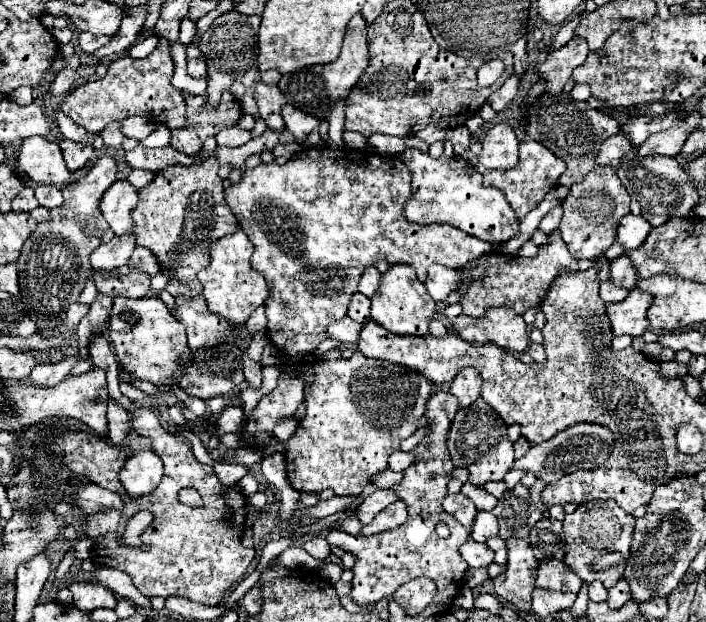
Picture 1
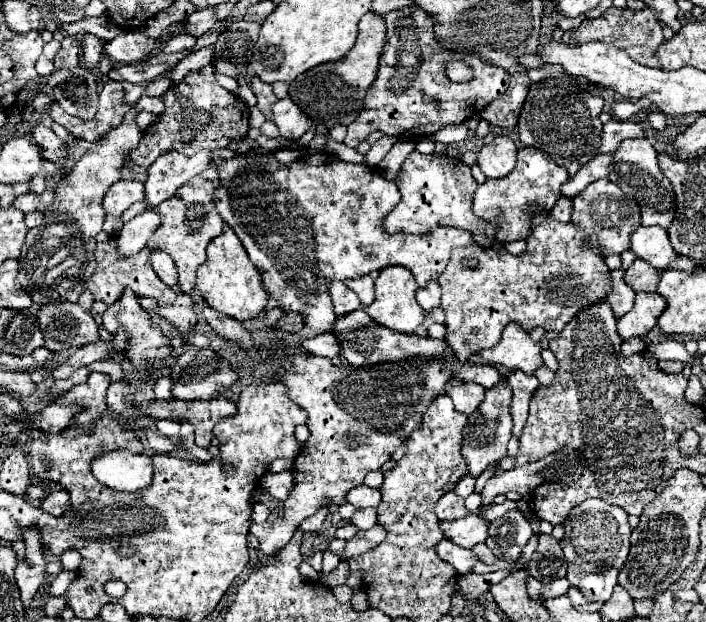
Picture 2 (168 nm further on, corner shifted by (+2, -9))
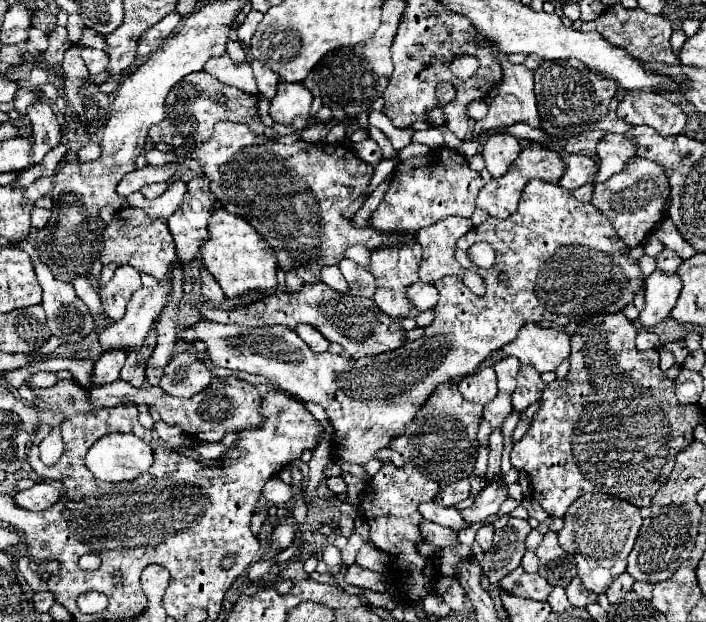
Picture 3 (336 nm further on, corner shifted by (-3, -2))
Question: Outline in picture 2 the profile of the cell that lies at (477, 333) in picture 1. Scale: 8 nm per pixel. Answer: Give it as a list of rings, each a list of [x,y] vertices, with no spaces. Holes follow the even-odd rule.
[[[509,322],[503,330],[503,338],[493,348],[485,348],[479,354],[489,364],[501,364],[505,368],[519,368],[525,374],[533,374],[541,360],[541,346],[529,338],[529,334],[517,324]]]

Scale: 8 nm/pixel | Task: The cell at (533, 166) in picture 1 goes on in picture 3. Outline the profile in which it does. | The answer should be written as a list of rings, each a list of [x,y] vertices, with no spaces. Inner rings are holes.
[[[530,143],[530,145],[526,145],[526,147],[522,149],[522,153],[520,153],[518,159],[510,165],[510,169],[508,169],[508,173],[506,173],[504,177],[492,179],[492,181],[488,181],[488,183],[482,187],[476,205],[478,205],[480,209],[484,209],[484,211],[486,211],[488,215],[492,215],[492,217],[506,219],[506,217],[510,217],[510,215],[516,211],[516,205],[518,205],[518,201],[520,201],[522,189],[524,189],[524,185],[526,185],[528,179],[538,177],[538,179],[548,181],[548,183],[558,183],[560,177],[562,177],[562,171],[564,171],[564,165],[562,165],[562,159],[560,159],[560,155],[558,155],[556,151],[550,151],[550,149],[546,149],[544,145],[538,145],[538,143]]]

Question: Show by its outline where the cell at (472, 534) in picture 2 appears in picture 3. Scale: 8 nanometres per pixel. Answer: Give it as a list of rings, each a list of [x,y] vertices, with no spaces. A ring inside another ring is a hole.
[[[436,501],[418,505],[418,511],[422,513],[424,519],[430,519],[430,521],[434,521],[434,523],[438,523],[438,525],[444,525],[444,527],[450,527],[450,529],[454,529],[456,533],[458,533],[460,529],[468,527],[468,523],[462,519],[460,511],[456,511],[454,507],[442,507],[442,505],[438,505]]]

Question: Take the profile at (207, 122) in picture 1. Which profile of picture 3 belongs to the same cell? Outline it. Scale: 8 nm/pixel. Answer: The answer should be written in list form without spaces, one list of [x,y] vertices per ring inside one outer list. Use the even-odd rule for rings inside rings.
[[[206,71],[190,73],[182,81],[178,81],[178,85],[174,85],[174,89],[168,93],[166,117],[158,125],[150,127],[148,135],[150,135],[152,143],[168,143],[172,147],[196,145],[196,143],[204,143],[210,139],[212,127],[218,121],[246,123],[252,127],[254,133],[260,135],[260,133],[264,133],[264,125],[258,115],[258,103],[260,103],[260,95],[244,93],[238,87],[218,81],[214,75],[210,75]]]

